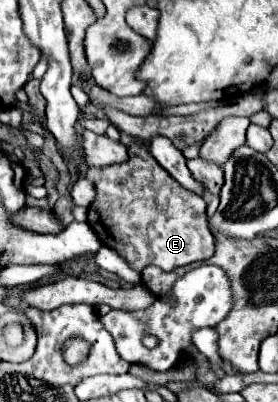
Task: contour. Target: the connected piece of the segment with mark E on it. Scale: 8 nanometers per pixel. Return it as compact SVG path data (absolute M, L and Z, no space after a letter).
M134 140L128 146L128 154L130 160L122 162L122 164L112 164L112 166L104 166L104 168L88 168L86 178L92 180L94 188L96 188L96 198L88 208L88 224L94 226L100 224L102 228L92 228L96 234L100 234L102 238L114 240L116 244L124 244L124 246L108 246L114 248L120 258L132 266L132 270L142 272L146 266L158 266L162 270L174 270L178 266L186 266L198 260L208 260L214 254L214 236L210 234L208 226L206 226L206 204L202 196L196 196L194 192L188 192L186 188L182 188L180 184L176 184L176 180L172 180L172 176L168 176L168 172L156 162L156 158L152 158L150 148L144 142Z

